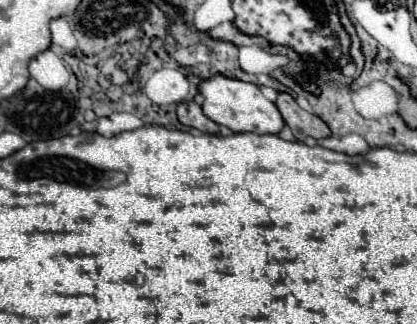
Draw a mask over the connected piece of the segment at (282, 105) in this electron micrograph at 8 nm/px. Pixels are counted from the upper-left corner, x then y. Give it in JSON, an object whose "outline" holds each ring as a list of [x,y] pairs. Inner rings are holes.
{"outline":[[[278,93],[276,105],[298,141],[306,141],[308,137],[324,139],[332,135],[332,131],[326,127],[326,123],[322,123],[322,119],[318,119],[314,113],[300,109],[298,103],[288,93]]]}

